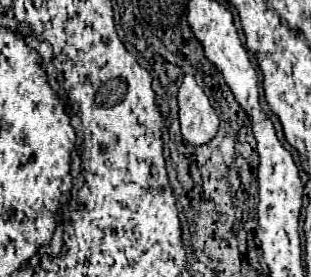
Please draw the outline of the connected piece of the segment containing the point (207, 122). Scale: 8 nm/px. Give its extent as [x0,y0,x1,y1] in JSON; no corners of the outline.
[178,75,218,145]

